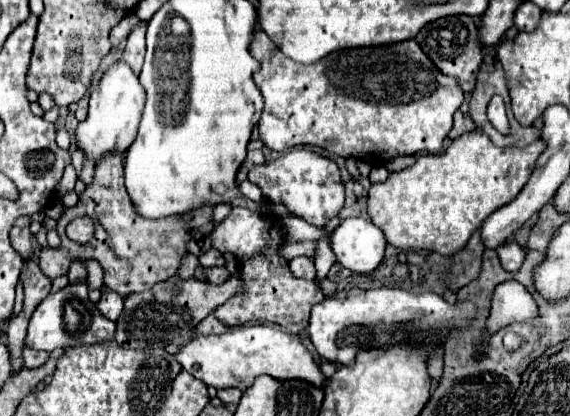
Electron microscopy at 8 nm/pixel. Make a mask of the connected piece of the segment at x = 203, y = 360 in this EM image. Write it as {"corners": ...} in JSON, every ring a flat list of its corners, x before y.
{"corners":[[238,325,222,335,196,335,194,339,186,341,174,357,180,361,184,371,216,389,238,387,244,391,260,375,270,375,282,381,302,377,304,381,314,381,318,387,322,387,326,381,320,367,314,363,312,355,298,341,298,337,276,329,274,325]]}

